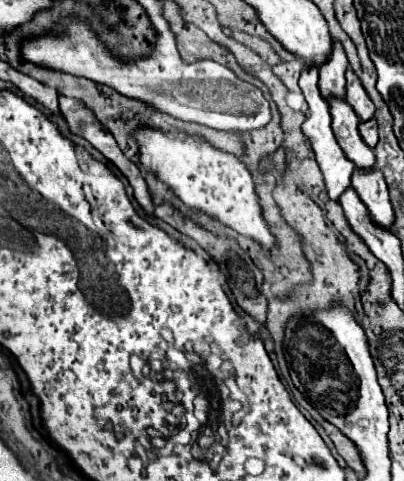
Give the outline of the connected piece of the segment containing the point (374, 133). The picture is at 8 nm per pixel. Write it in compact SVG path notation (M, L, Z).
M374 118L360 124L360 136L364 138L366 146L370 146L370 148L376 146L376 142L378 142L378 124L376 124Z

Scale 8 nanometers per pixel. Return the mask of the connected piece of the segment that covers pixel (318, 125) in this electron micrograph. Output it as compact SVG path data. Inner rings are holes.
M302 70L302 76L300 76L300 88L306 96L306 102L310 106L310 114L306 118L306 122L302 124L302 130L304 130L304 136L306 140L312 144L312 150L316 154L316 162L322 170L322 176L324 176L324 182L326 182L326 192L332 200L340 200L340 194L350 188L350 178L352 178L352 172L354 172L354 164L348 162L348 158L344 156L344 152L340 150L334 134L332 134L332 116L328 114L328 104L326 100L320 96L320 90L318 90L318 70Z

